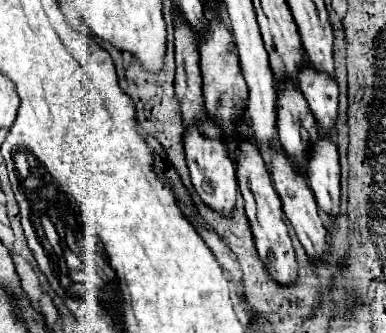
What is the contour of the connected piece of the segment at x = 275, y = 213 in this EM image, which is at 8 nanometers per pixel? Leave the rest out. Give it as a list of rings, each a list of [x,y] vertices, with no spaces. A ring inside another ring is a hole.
[[[244,141],[240,145],[240,153],[238,153],[238,187],[240,193],[244,197],[244,209],[246,209],[246,217],[250,221],[250,229],[254,235],[254,243],[256,243],[256,251],[260,255],[262,261],[266,261],[266,253],[268,249],[272,249],[274,257],[276,257],[276,267],[274,267],[274,275],[278,277],[278,281],[282,285],[296,285],[296,277],[298,277],[298,261],[294,255],[294,245],[292,245],[292,237],[288,233],[288,225],[284,223],[284,211],[280,205],[280,197],[272,187],[270,181],[270,173],[266,163],[262,161],[258,147],[250,141]]]

